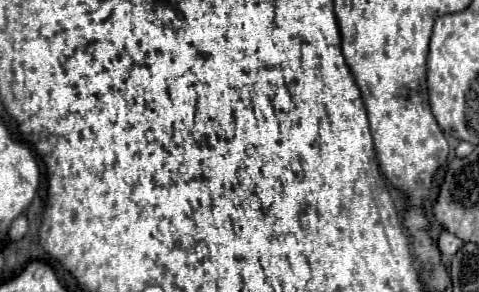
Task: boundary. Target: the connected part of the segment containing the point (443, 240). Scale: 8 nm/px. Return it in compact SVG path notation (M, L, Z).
M441 233L437 243L439 243L439 249L445 259L451 259L457 253L457 249L461 249L461 245L463 245L463 241L453 233Z

